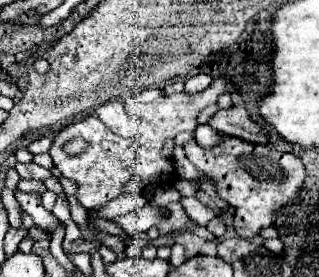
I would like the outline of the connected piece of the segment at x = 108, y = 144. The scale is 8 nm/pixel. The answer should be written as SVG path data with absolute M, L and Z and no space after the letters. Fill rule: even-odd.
M215 78L207 90L195 96L179 92L171 96L161 96L149 104L143 104L137 98L127 98L123 106L133 126L131 136L117 136L97 116L87 116L83 120L69 124L55 136L55 142L51 142L51 148L49 148L49 156L53 158L55 168L65 178L75 180L79 184L79 190L77 190L79 204L85 210L99 210L109 200L117 198L121 194L123 184L135 176L143 180L151 180L151 182L157 182L157 180L165 182L167 178L171 178L175 166L171 160L165 160L161 156L161 148L165 140L177 136L183 130L193 132L197 128L199 110L205 108L207 104L215 104L219 94L223 92L227 92L227 82L223 78ZM73 138L81 138L87 142L85 152L75 154L75 156L63 152L63 146Z

